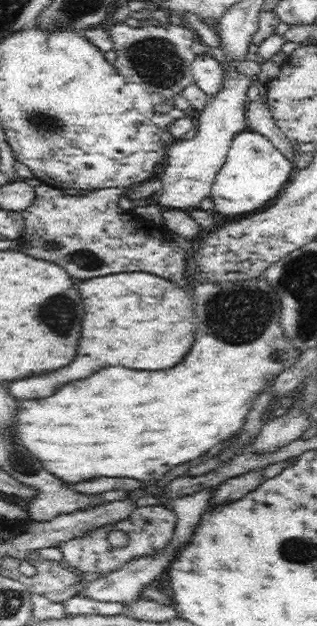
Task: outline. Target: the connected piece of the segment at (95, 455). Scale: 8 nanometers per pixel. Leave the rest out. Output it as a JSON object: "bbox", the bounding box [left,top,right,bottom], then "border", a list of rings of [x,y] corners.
{"bbox":[17,277,300,494],"border":[[[258,277],[253,280],[229,281],[228,283],[213,283],[211,281],[201,281],[200,283],[192,283],[193,300],[195,300],[195,314],[199,318],[199,328],[195,334],[195,344],[189,350],[187,358],[181,360],[177,366],[169,368],[169,370],[131,370],[125,366],[107,366],[97,370],[95,374],[91,374],[89,378],[83,380],[73,380],[67,382],[63,386],[59,386],[53,396],[41,398],[41,400],[23,400],[19,404],[19,414],[17,414],[17,438],[21,444],[27,446],[27,450],[31,454],[35,454],[43,466],[53,472],[55,476],[59,476],[61,480],[67,482],[81,482],[81,480],[89,480],[95,476],[129,476],[129,478],[137,478],[137,480],[146,483],[144,490],[153,494],[156,487],[150,486],[149,482],[157,482],[164,474],[167,474],[173,466],[179,466],[183,462],[189,462],[193,458],[203,456],[207,450],[211,450],[215,444],[237,435],[239,430],[243,429],[247,414],[251,412],[255,405],[255,400],[261,394],[272,389],[275,378],[281,372],[291,369],[300,358],[299,349],[293,345],[291,339],[285,337],[285,331],[281,327],[281,297],[276,288],[267,282],[267,279]]]}

